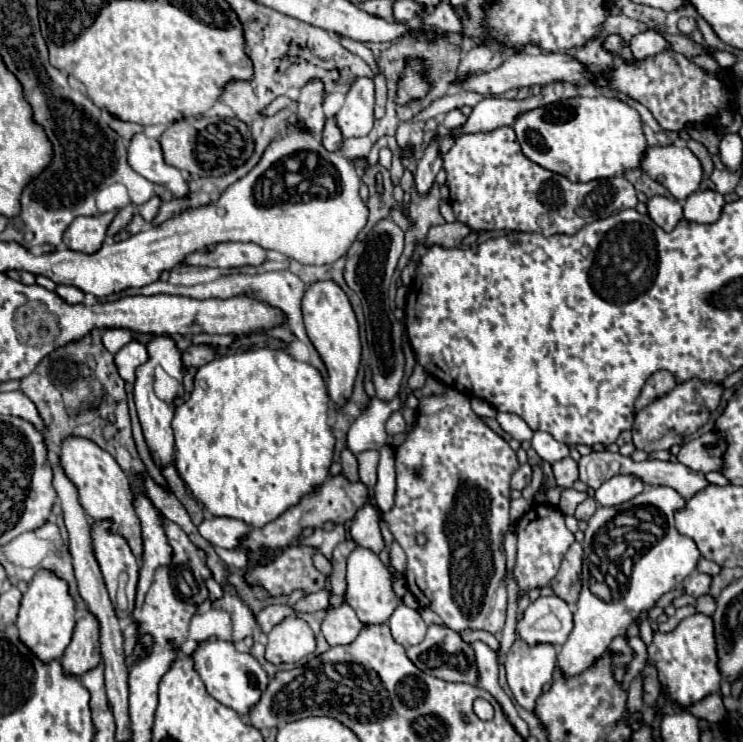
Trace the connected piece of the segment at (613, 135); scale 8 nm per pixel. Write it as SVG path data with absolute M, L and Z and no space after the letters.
M575 96L523 112L515 118L513 130L529 160L569 178L571 182L611 178L625 170L639 168L641 154L647 148L637 110L617 98L605 96Z

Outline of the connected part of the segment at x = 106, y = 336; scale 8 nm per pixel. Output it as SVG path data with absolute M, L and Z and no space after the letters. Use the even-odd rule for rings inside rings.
M103 328L103 346L111 354L117 354L131 340L139 340L141 344L147 344L147 336L143 334L135 334L131 330L121 330L121 328Z

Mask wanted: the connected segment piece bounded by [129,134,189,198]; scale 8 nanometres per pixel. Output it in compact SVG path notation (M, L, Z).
M135 134L129 144L129 166L153 184L161 184L173 192L175 198L189 196L189 184L177 168L165 164L161 146L155 138Z

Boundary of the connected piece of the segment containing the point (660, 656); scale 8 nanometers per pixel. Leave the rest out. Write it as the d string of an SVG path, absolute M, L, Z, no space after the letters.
M693 614L685 618L673 632L661 634L655 632L653 644L647 648L649 660L657 662L659 680L667 690L669 700L679 706L691 706L703 700L707 694L719 690L721 674L717 670L717 652L715 652L715 636L713 636L713 620L703 614Z

